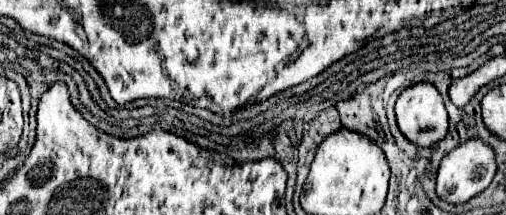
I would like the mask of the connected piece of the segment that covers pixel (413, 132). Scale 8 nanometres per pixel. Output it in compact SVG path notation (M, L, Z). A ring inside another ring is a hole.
M431 83L407 87L395 103L395 115L401 133L417 147L433 147L447 135L447 111Z

